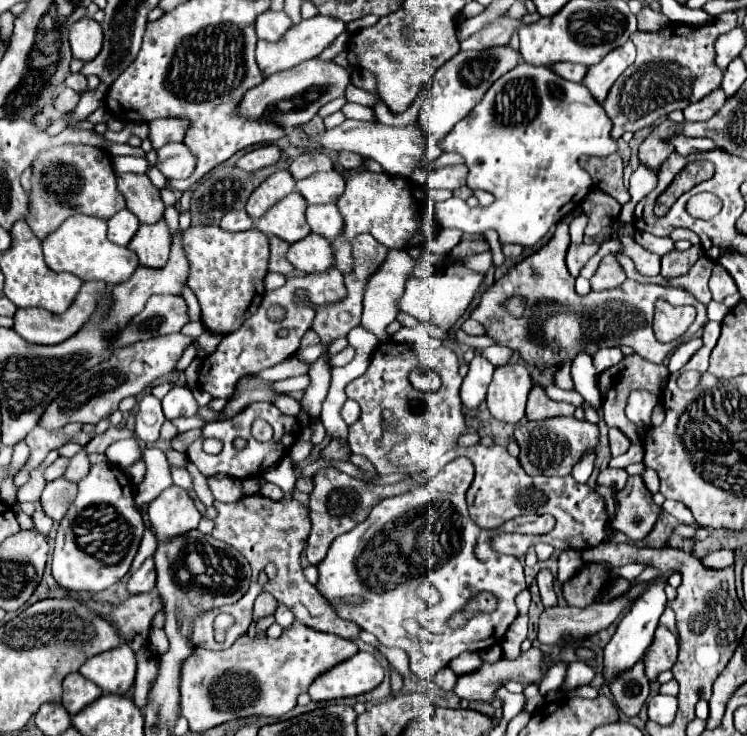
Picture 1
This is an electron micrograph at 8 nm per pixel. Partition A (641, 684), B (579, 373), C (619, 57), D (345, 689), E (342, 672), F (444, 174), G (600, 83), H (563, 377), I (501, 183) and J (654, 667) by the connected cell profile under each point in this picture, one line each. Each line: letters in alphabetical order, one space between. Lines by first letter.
A
B
C G
D E
F
H
I
J

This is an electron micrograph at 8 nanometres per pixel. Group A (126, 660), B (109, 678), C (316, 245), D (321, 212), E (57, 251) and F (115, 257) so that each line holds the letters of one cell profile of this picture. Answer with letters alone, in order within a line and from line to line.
A B
C
D
E F

